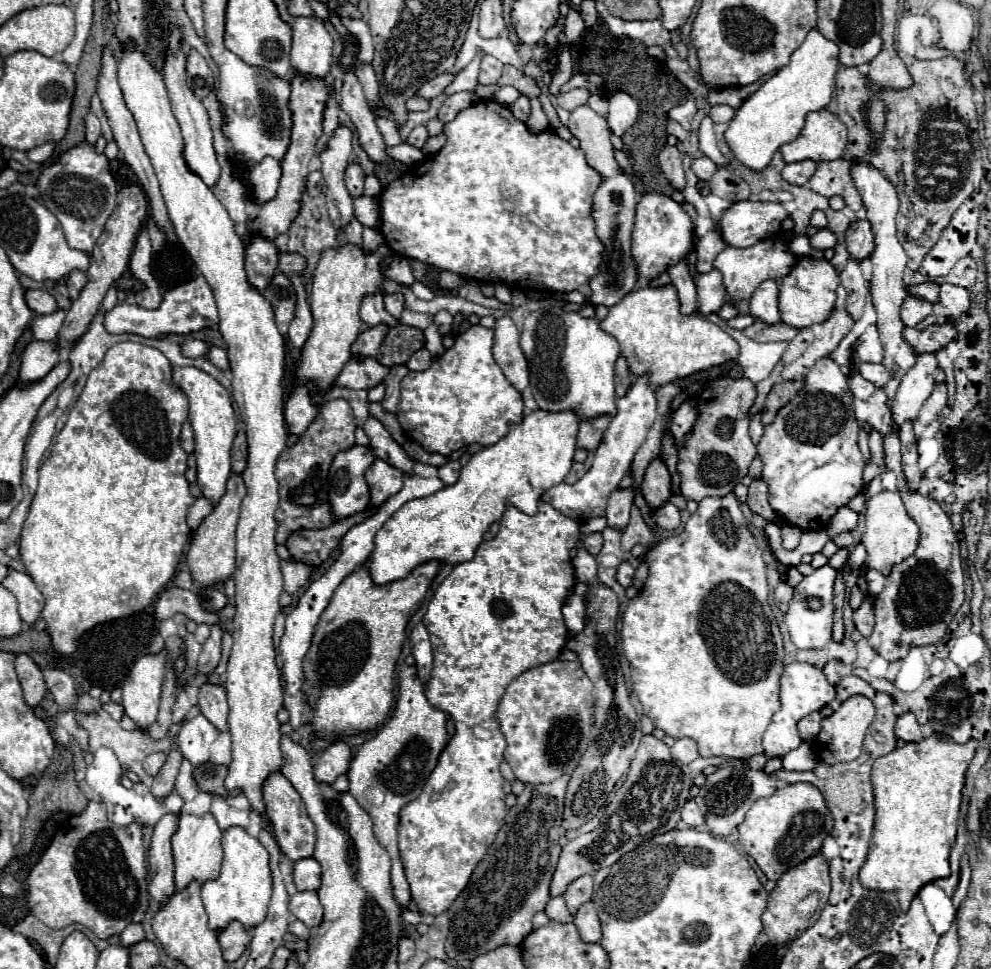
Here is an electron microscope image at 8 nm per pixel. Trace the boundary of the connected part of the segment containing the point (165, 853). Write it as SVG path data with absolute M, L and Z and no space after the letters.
M165 815L155 825L153 837L151 837L147 885L149 885L149 895L157 905L165 905L175 893L173 853L171 853L171 835L177 829L175 825L177 825L177 817Z

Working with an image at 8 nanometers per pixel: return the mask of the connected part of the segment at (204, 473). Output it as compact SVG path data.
M183 367L181 389L189 399L189 421L195 433L195 459L197 459L197 485L213 505L219 503L225 493L227 479L231 475L231 445L237 435L237 419L231 405L229 391L217 383L211 375L195 367Z

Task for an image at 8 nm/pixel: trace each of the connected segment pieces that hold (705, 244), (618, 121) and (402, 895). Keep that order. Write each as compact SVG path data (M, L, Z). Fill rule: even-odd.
M711 229L697 241L697 271L709 273L713 269L713 259L725 249L725 241L717 229Z
M615 91L609 97L609 127L615 135L623 135L625 129L629 129L639 115L639 105L637 101L625 93L625 91Z
M403 665L399 669L399 697L389 723L371 739L365 741L349 767L349 793L357 799L357 803L369 813L375 829L377 841L387 849L391 857L391 879L395 889L395 899L399 905L409 905L409 883L405 879L403 861L397 847L397 829L399 829L399 811L409 801L417 799L427 777L437 765L441 751L445 749L449 735L445 729L447 715L429 705L425 697L425 689L421 679L417 677L417 669L411 665Z

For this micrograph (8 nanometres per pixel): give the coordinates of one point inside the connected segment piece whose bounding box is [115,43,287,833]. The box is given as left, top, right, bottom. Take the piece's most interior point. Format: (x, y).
(256, 349)

